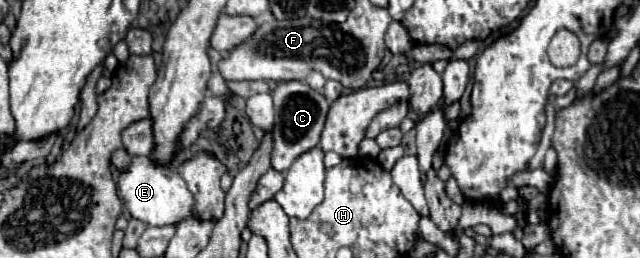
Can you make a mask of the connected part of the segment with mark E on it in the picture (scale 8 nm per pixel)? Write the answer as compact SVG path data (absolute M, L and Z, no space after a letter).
M149 155L133 157L129 169L121 171L119 195L131 217L153 227L177 225L189 217L195 217L195 199L193 193L187 189L183 177L177 171L173 171L173 167L157 165Z

